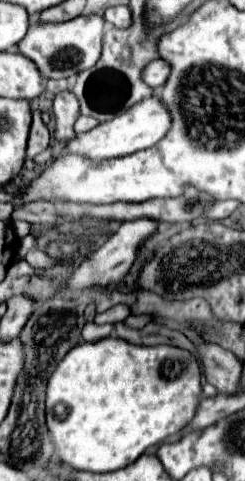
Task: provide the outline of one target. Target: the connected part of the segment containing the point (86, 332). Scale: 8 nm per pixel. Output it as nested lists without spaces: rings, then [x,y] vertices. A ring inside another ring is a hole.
[[[87,322],[85,328],[83,328],[83,340],[85,342],[95,342],[95,340],[101,340],[101,338],[107,338],[111,336],[113,332],[113,324],[93,324],[93,322]]]

